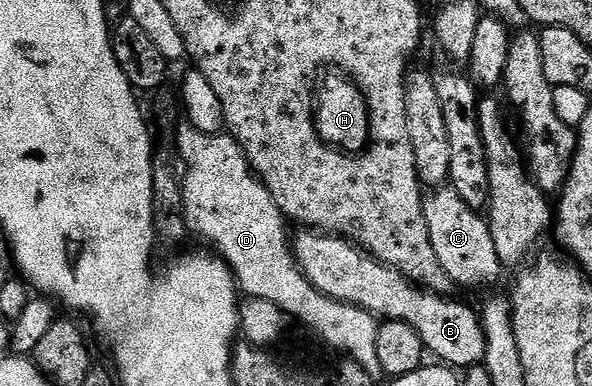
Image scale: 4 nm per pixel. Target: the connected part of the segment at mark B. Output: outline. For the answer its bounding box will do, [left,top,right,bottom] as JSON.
[291,229,485,369]

